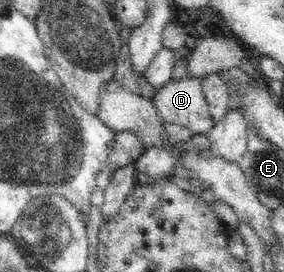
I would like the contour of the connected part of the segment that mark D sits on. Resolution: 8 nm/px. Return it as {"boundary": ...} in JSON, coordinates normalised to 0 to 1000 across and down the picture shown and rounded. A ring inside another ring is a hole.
{"boundary":[[[708,290],[599,294],[553,327],[535,364],[574,449],[658,467],[687,496],[722,496],[750,463],[750,430],[725,382]]]}

